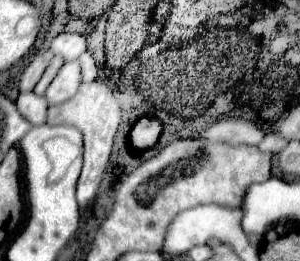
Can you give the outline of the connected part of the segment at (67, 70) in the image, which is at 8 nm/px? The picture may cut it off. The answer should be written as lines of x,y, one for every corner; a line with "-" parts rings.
65,60
59,76
51,82
51,86
45,92
45,98
49,104
61,104
73,94
77,94
77,88
81,86
81,60

